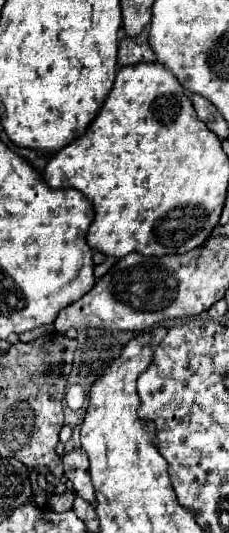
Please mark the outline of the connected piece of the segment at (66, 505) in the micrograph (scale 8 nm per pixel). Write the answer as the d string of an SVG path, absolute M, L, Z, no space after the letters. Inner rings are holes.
M68 490L68 492L64 492L64 494L54 494L54 498L50 498L48 504L50 504L50 508L56 510L56 512L66 512L66 510L72 510L74 498L76 498L74 490Z

